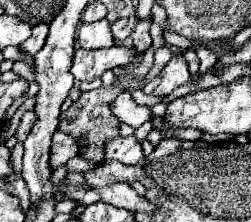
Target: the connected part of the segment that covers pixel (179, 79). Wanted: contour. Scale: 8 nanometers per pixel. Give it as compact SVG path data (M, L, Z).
M174 55L168 65L162 69L162 81L158 83L158 87L154 89L152 95L164 97L168 93L172 93L176 87L190 83L190 73L188 73L188 65L184 61L182 55Z

